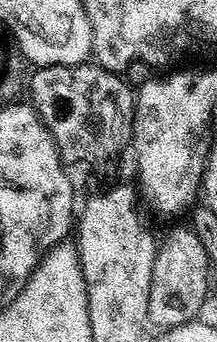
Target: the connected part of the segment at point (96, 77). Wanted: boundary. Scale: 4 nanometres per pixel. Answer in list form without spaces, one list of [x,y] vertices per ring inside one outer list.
[[[95,63],[79,65],[42,66],[37,68],[32,77],[26,81],[26,93],[29,93],[30,104],[39,115],[41,123],[48,129],[48,134],[54,139],[56,150],[68,178],[73,186],[88,185],[91,181],[111,182],[116,173],[116,164],[120,156],[129,148],[132,140],[132,121],[135,118],[136,98],[134,89],[128,85],[119,72],[104,69]]]

